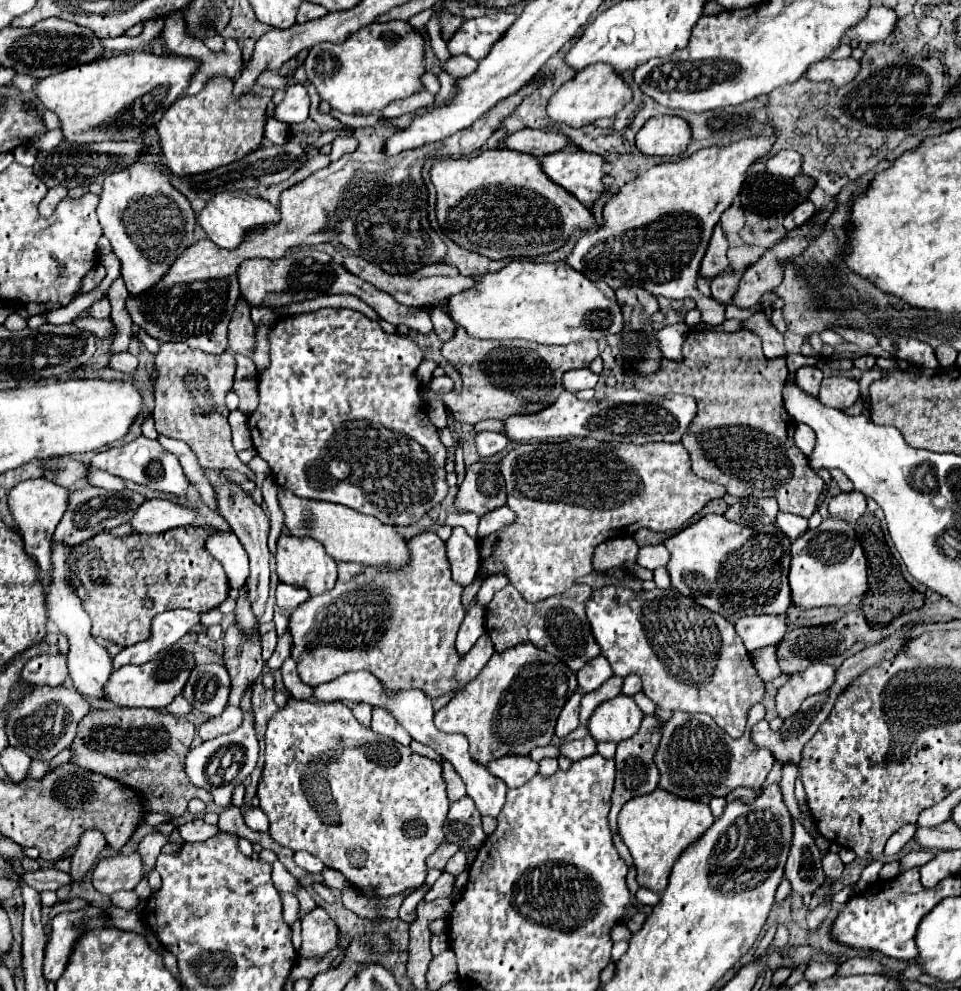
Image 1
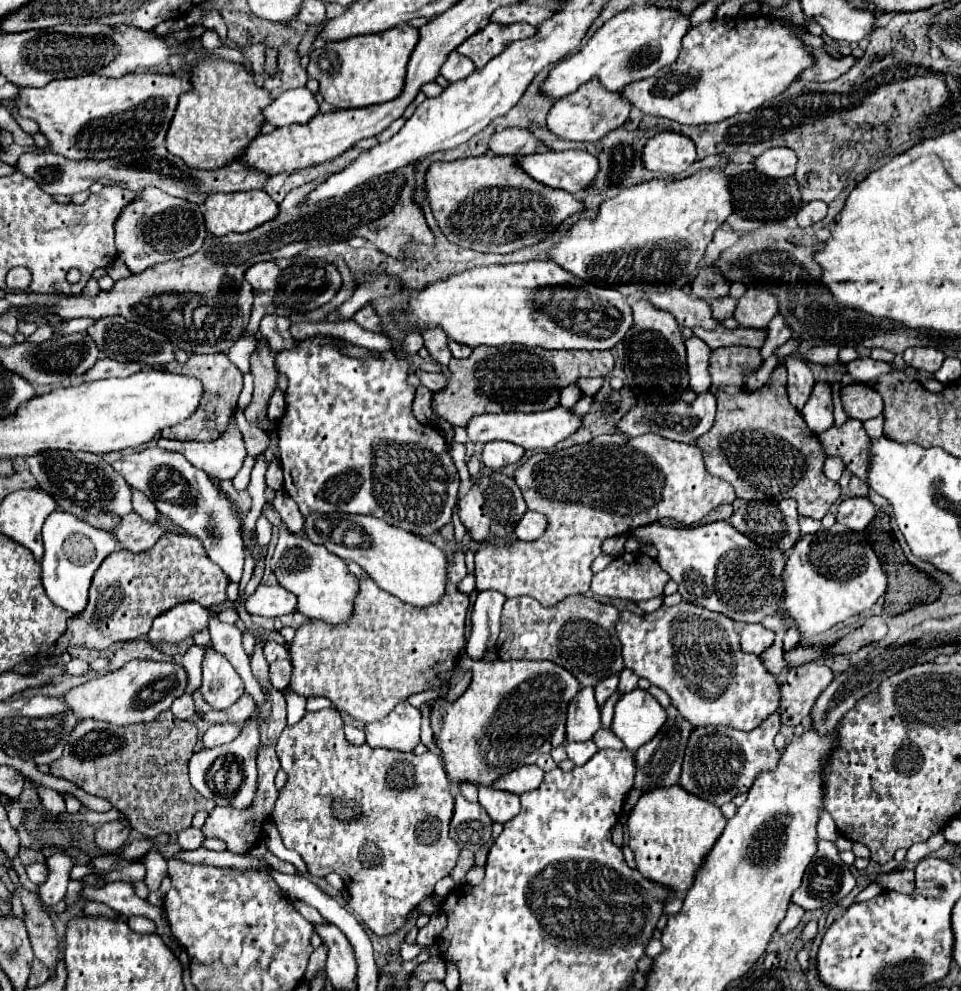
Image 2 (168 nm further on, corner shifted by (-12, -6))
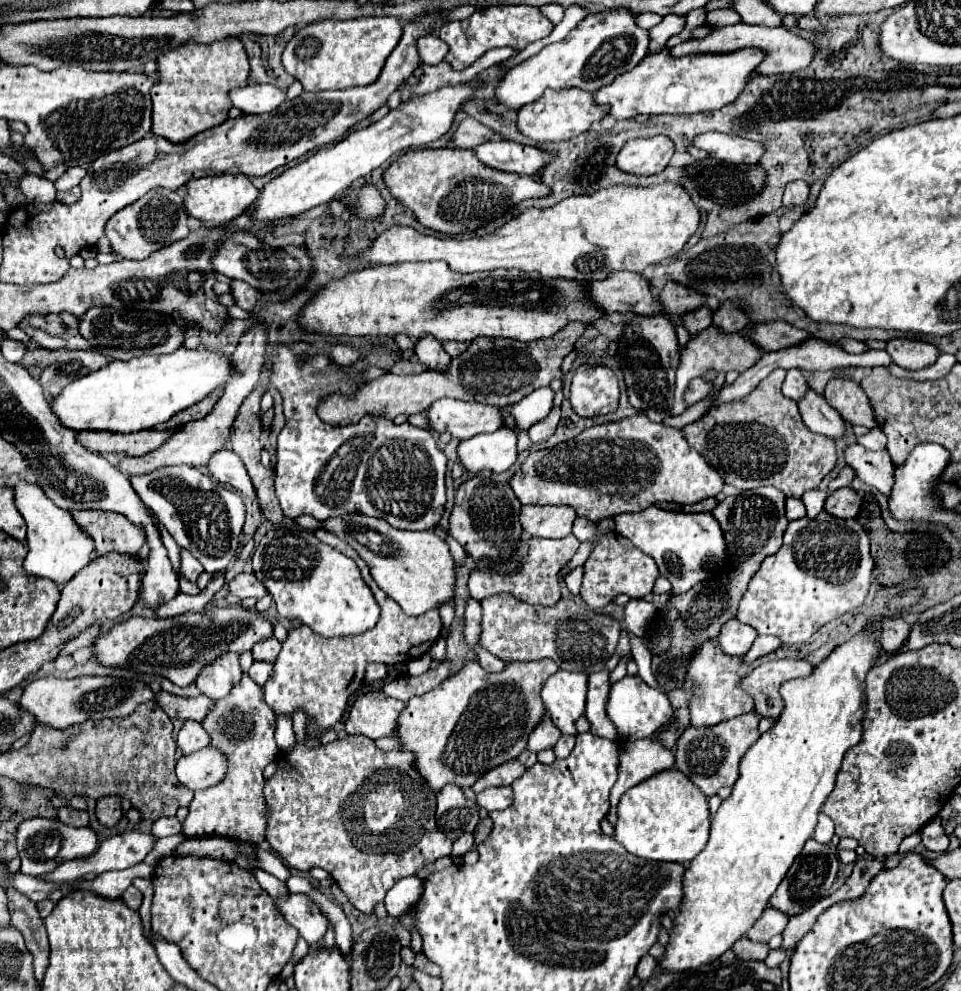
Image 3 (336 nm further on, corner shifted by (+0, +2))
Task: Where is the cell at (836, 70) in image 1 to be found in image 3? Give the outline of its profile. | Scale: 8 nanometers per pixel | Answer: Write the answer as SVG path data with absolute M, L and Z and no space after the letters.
M744 22L732 24L732 26L722 26L722 28L712 28L712 32L704 38L698 40L686 40L674 48L670 48L670 56L686 56L686 54L726 54L726 52L736 52L744 48L756 48L764 52L764 60L758 64L756 74L782 74L782 72L794 72L800 70L802 66L810 64L810 58L816 54L816 48L806 42L804 38L784 30L782 26L778 28L768 28L768 26L750 26Z

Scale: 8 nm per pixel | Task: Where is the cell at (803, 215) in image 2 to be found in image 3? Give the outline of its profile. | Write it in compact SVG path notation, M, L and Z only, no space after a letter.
M794 180L794 182L790 182L790 186L786 186L782 204L784 206L796 206L796 204L806 202L806 198L808 198L808 182Z

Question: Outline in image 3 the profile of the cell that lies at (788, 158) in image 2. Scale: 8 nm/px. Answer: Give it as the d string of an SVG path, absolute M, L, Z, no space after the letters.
M704 132L694 138L694 146L706 150L712 158L728 164L756 164L762 156L762 144L722 132Z

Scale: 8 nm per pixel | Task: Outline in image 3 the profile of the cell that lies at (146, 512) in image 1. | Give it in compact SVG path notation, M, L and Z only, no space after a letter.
M70 510L74 522L92 536L94 556L104 556L108 552L136 556L144 546L146 538L138 526L116 512L102 510Z

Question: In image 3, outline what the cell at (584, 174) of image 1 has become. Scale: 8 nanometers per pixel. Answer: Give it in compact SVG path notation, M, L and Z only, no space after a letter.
M490 140L474 148L476 158L496 170L538 176L540 168L550 162L552 152L538 150L534 146L522 146L512 140Z

